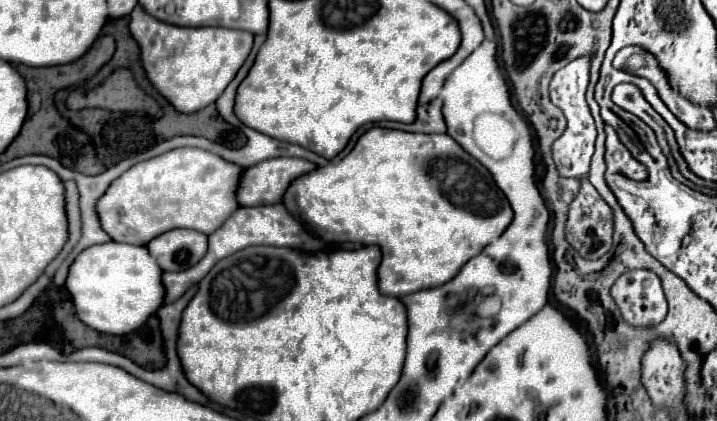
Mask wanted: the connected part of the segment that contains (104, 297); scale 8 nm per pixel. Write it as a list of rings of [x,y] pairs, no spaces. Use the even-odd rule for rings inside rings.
[[[116,241],[84,249],[68,269],[66,289],[74,299],[78,319],[110,335],[126,335],[140,329],[164,303],[162,271],[154,263],[154,257],[146,247]]]

